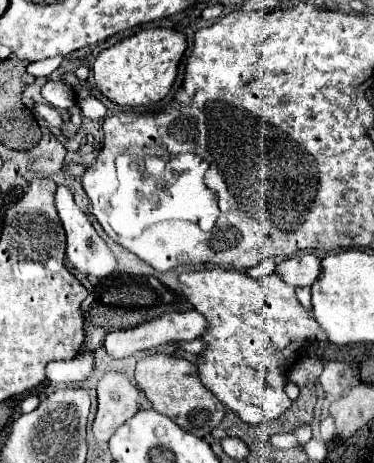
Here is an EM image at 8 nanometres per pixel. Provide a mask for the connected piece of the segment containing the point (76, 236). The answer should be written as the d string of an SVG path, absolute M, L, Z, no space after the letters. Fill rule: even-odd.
M58 185L56 189L56 195L54 195L54 205L58 209L58 215L60 215L60 221L64 225L64 231L66 231L66 239L68 239L68 247L66 247L66 257L68 261L82 273L86 273L88 277L96 277L96 279L102 279L106 275L110 275L116 267L116 259L112 255L112 251L108 249L108 245L98 237L98 233L94 231L90 219L78 209L78 205L74 203L74 195L72 191L66 187L66 185Z

